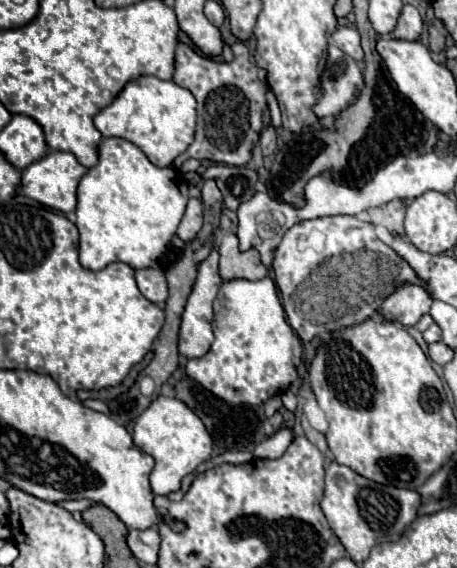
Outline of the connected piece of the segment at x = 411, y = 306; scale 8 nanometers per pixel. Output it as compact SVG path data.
M401 284L393 294L389 294L381 306L381 310L387 310L393 314L393 320L399 320L405 328L415 326L423 314L429 312L433 298L429 298L429 292L419 284Z

